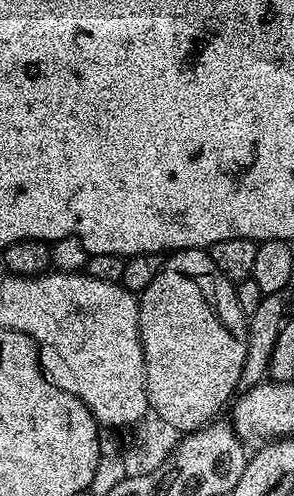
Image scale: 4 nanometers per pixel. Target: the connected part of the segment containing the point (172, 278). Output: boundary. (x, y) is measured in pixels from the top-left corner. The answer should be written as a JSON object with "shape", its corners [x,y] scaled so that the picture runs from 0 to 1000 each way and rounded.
{"shape":[[[704,504],[605,506],[561,520],[558,540],[469,603],[503,808],[527,843],[575,851],[612,873],[707,859],[816,780],[844,683],[810,692],[755,647],[748,619],[810,615],[748,607],[759,554]]]}

